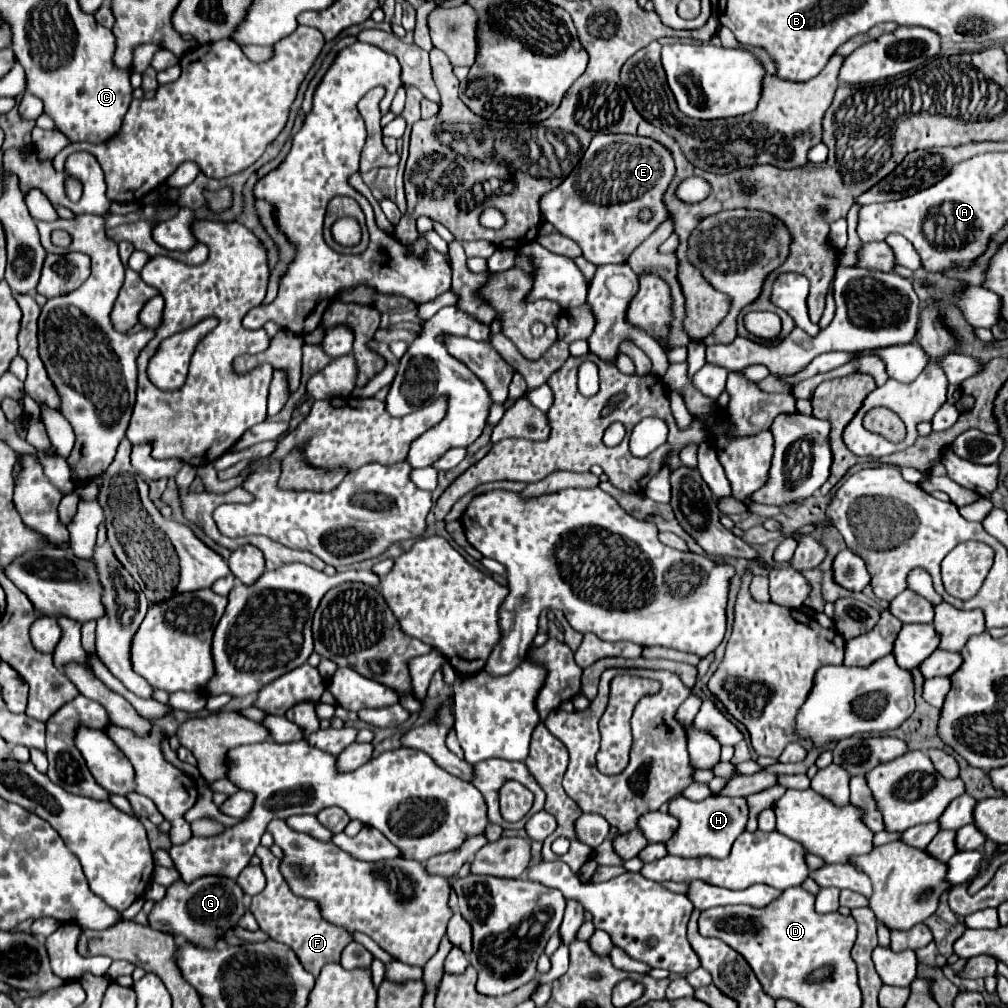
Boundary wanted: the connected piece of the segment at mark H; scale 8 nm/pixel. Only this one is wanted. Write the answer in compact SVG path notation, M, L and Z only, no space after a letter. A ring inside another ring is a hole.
M676 796L668 802L668 814L678 818L678 830L676 834L666 842L666 850L670 856L680 856L680 858L702 858L702 856L710 856L710 858L726 858L730 854L730 848L734 844L734 840L744 832L746 828L746 820L748 820L748 806L744 798L726 798L726 796L712 796L706 798L702 802L692 802L684 796Z

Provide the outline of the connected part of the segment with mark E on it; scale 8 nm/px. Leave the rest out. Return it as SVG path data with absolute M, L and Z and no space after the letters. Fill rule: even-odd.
M596 134L584 152L578 166L570 172L570 176L556 186L552 192L540 198L540 212L546 222L550 222L556 232L574 240L582 256L592 262L594 266L604 264L624 264L632 250L648 238L666 220L666 210L662 204L662 194L666 192L670 180L674 178L674 160L664 146L654 142L652 138L642 136L628 136L628 134ZM650 210L650 220L642 220L640 212Z

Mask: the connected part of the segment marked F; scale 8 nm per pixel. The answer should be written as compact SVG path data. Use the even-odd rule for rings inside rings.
M260 844L256 848L256 856L260 858L260 866L266 876L266 888L252 898L250 912L254 914L260 930L266 932L270 938L288 944L296 952L304 970L314 976L318 976L326 964L340 962L340 954L346 948L346 944L352 942L352 938L348 938L348 934L344 934L344 930L340 930L338 926L324 922L324 918L320 918L320 912L316 910L316 902L294 896L288 890L288 884L284 882L278 870L280 860L276 860L276 856L266 846Z

